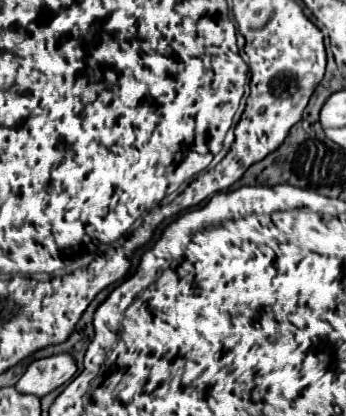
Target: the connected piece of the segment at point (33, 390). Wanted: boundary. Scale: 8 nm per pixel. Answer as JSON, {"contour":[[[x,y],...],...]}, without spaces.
{"contour":[[[60,353],[60,355],[46,357],[46,359],[38,359],[28,365],[26,373],[16,383],[16,389],[22,393],[44,397],[56,387],[68,383],[76,371],[78,367],[70,353]]]}

